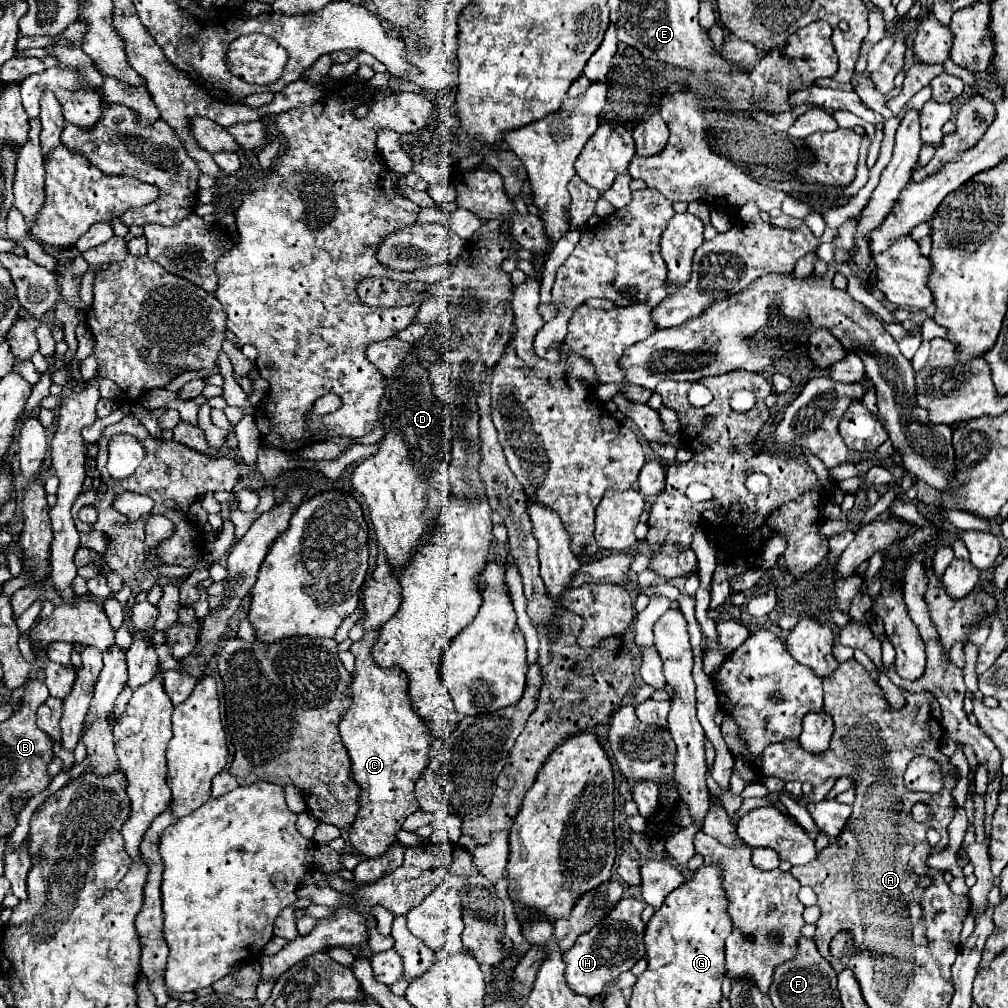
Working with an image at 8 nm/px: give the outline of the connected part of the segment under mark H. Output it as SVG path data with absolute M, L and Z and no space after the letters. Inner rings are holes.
M623 898L613 908L613 912L609 912L609 916L601 920L601 924L597 924L587 934L579 936L575 946L565 952L563 956L567 964L565 978L573 992L589 998L597 998L609 982L613 982L621 972L631 970L639 958L645 958L647 954L643 944L645 922L641 918L643 908L645 908L643 902L635 898ZM639 944L643 944L643 948L639 948Z

